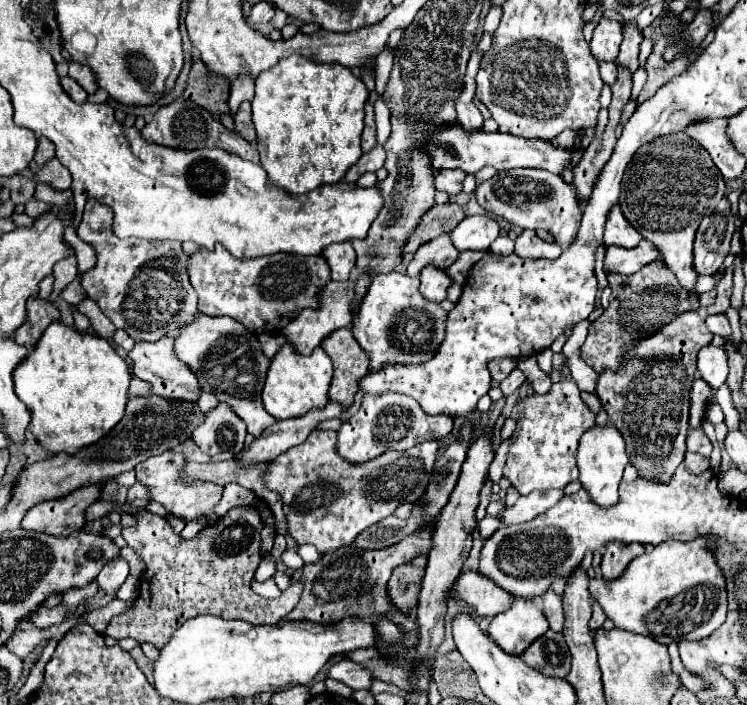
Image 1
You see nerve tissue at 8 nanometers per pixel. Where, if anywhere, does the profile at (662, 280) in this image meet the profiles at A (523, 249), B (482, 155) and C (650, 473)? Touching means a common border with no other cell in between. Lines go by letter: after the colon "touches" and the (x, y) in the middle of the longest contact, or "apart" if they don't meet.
A: apart
B: apart
C: touches (645, 337)

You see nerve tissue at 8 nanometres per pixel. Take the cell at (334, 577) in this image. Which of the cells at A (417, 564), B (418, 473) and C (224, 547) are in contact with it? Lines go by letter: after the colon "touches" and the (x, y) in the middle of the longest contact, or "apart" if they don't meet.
A: touches (391, 574)
B: touches (337, 549)
C: touches (298, 601)

